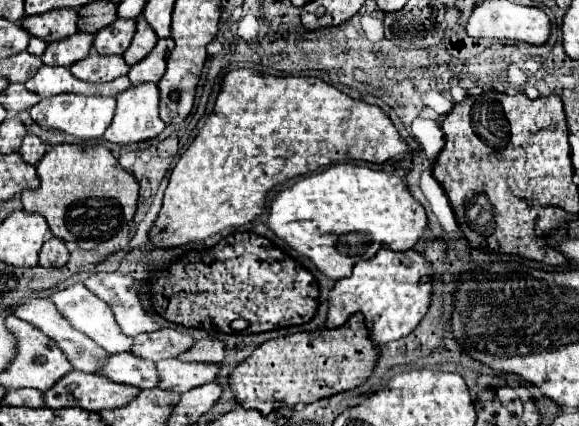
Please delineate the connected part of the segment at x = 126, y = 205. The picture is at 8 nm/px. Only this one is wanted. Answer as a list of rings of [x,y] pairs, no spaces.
[[[55,144],[39,160],[37,176],[39,188],[21,192],[23,208],[43,214],[55,236],[65,242],[75,242],[83,250],[91,250],[111,238],[137,210],[137,178],[123,170],[111,150],[101,144]]]

